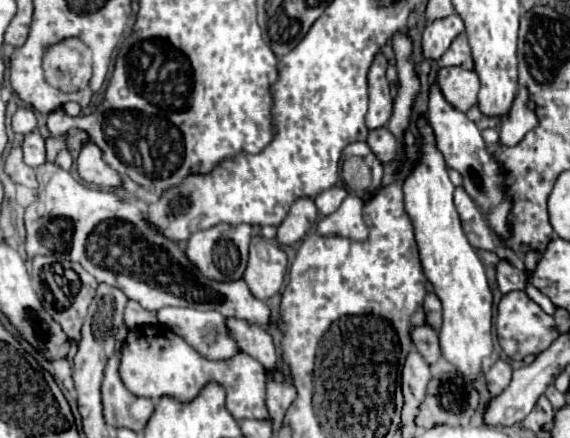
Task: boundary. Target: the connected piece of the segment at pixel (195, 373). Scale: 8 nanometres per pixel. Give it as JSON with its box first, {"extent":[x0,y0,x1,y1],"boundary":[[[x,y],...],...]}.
{"extent":[119,325,271,421],"boundary":[[[163,325],[141,327],[137,331],[127,333],[123,343],[119,375],[125,387],[137,397],[149,397],[153,401],[159,401],[161,397],[167,395],[181,403],[193,401],[201,393],[201,389],[213,381],[227,391],[227,411],[237,421],[243,421],[243,419],[269,421],[271,419],[265,407],[267,373],[259,361],[255,361],[245,353],[239,353],[229,361],[209,361]]]}

